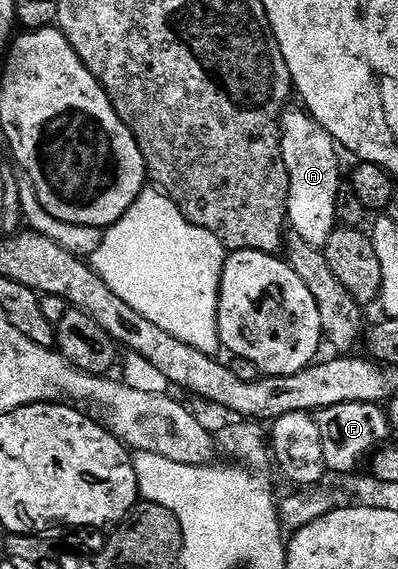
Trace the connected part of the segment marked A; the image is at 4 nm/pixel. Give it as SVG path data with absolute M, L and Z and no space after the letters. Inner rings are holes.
M289 110L281 117L281 149L289 175L288 227L296 236L303 238L303 242L324 249L334 228L338 227L335 198L343 186L341 164L337 161L339 145L308 112Z

